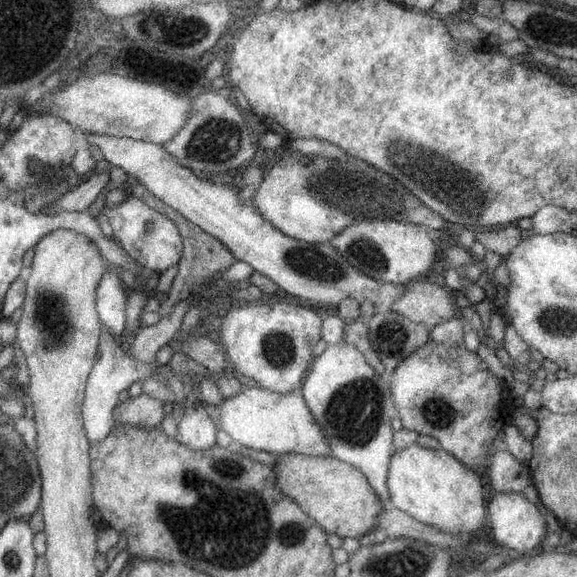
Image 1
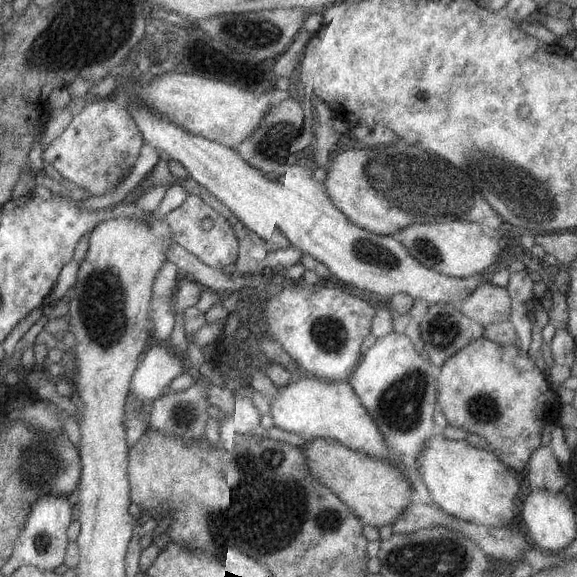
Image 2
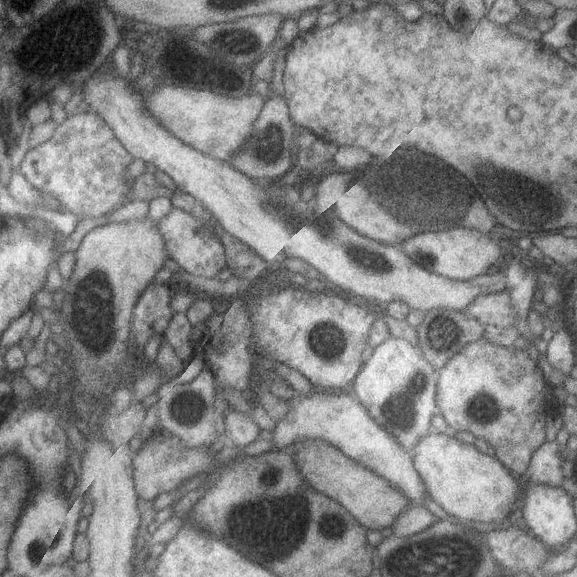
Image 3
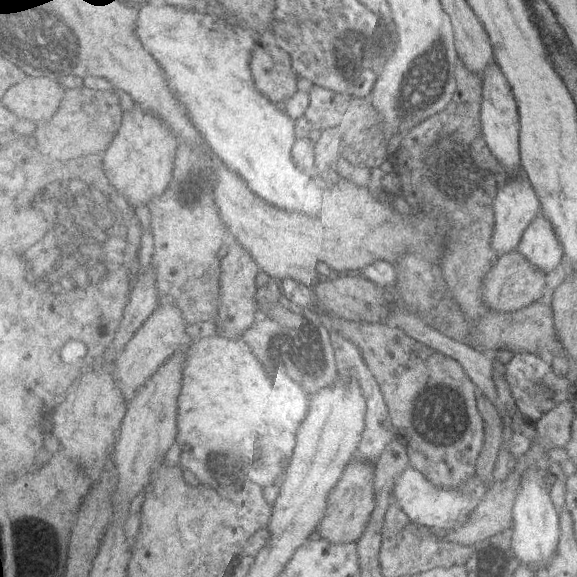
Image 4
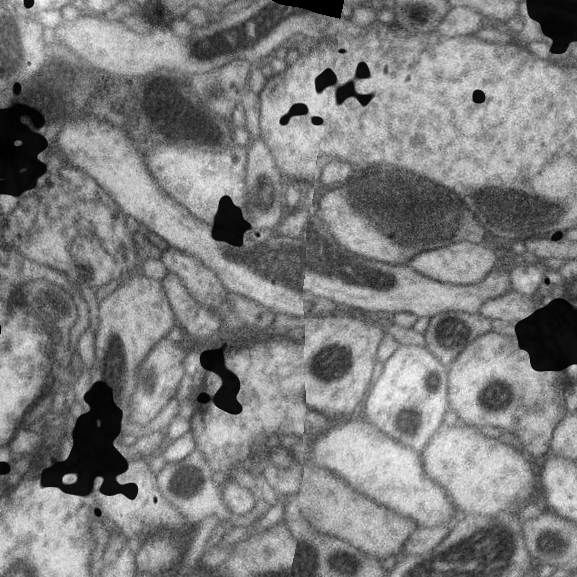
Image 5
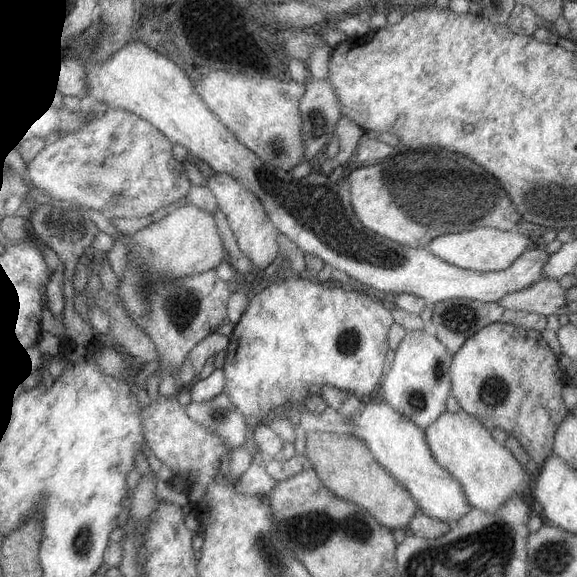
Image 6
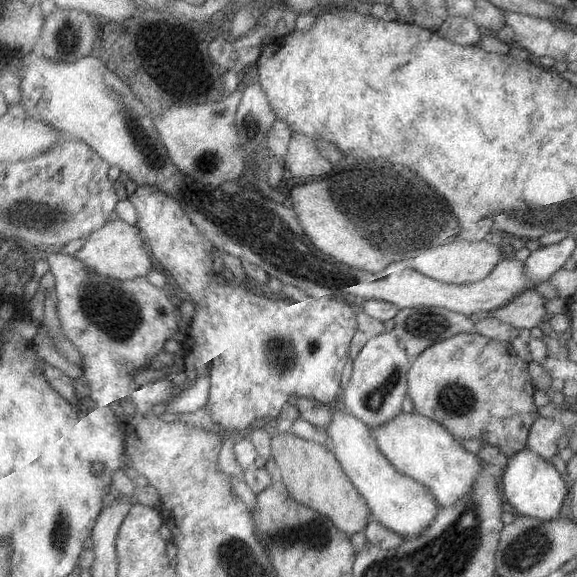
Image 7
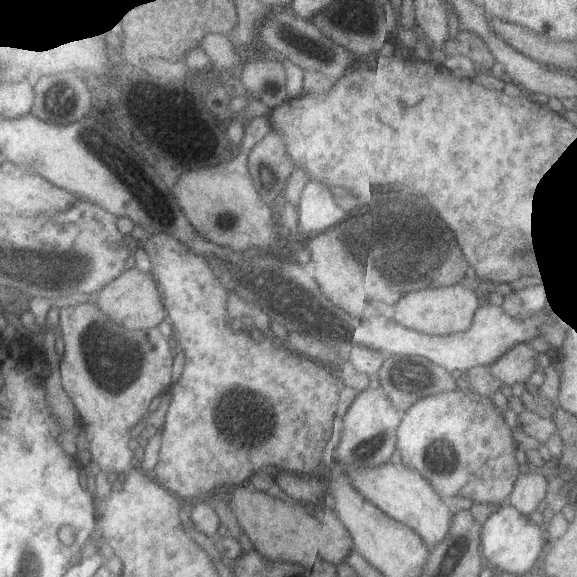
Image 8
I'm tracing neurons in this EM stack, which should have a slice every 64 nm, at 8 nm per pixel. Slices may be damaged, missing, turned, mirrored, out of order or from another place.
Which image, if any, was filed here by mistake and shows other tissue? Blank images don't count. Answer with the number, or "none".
4

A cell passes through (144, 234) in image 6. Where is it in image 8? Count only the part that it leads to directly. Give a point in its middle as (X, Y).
(133, 301)

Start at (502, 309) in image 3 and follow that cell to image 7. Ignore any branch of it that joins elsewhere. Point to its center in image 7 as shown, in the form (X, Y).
(525, 310)

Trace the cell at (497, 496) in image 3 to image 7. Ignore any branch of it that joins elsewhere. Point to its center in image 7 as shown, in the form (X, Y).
(414, 445)

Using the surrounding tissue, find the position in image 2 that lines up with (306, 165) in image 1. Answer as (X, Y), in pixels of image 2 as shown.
(367, 155)

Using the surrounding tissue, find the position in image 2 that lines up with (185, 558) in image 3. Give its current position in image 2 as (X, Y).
(178, 566)

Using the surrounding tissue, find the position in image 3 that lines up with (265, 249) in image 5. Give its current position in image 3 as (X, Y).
(273, 195)

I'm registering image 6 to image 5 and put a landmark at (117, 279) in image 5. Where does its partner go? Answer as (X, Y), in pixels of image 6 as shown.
(152, 210)

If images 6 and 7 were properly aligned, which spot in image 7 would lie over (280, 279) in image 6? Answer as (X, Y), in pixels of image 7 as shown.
(220, 294)

